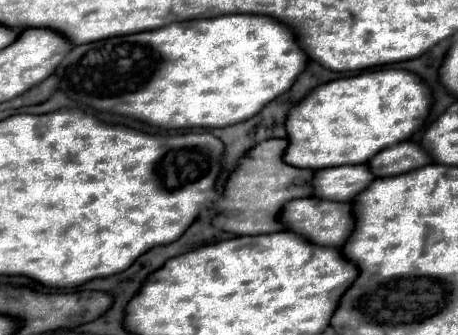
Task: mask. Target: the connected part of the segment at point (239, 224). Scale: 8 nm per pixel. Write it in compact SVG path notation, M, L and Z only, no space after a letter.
M268 139L252 147L244 157L240 157L236 169L230 173L224 197L220 203L222 213L214 219L214 227L234 233L234 235L264 235L280 231L278 213L284 203L298 197L312 195L312 175L310 169L296 169L282 161L286 149L286 139Z

